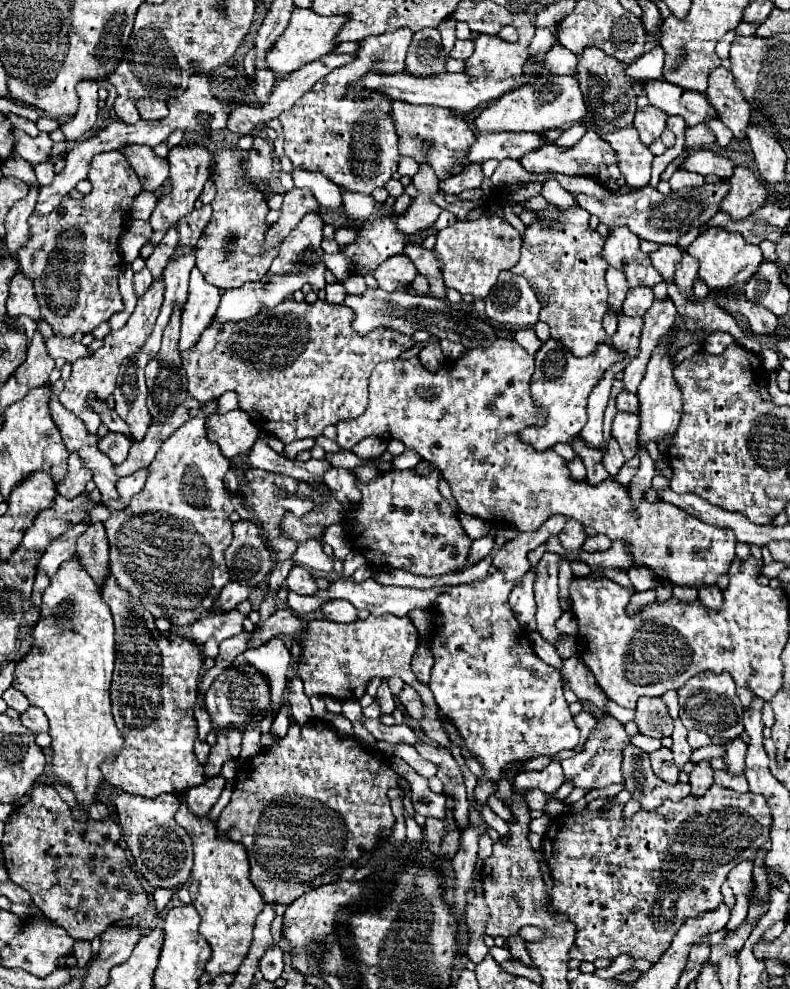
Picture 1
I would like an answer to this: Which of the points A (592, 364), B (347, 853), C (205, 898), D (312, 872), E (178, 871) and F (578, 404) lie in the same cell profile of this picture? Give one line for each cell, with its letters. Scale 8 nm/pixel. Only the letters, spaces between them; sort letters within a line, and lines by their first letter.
A F
B D
C
E

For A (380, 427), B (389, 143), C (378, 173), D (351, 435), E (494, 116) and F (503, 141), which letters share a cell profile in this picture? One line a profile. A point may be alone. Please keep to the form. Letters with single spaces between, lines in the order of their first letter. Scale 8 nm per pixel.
A D
B C
E
F

